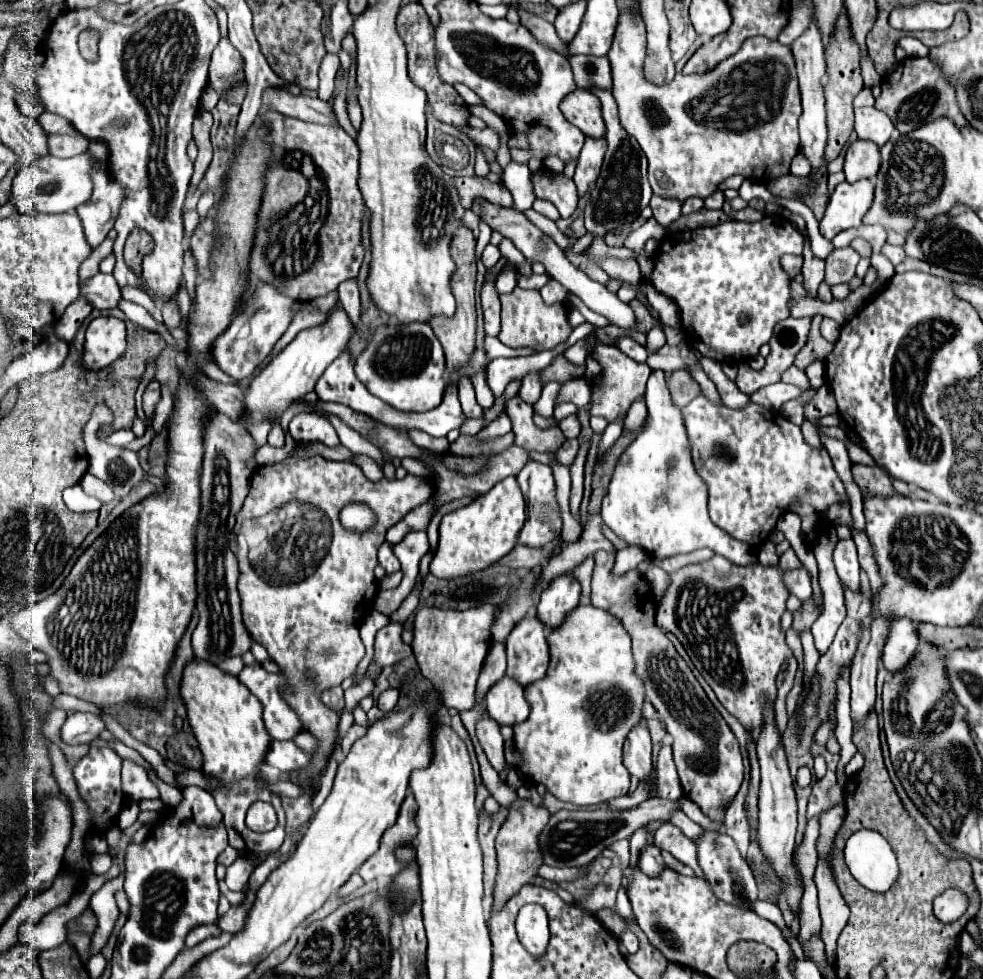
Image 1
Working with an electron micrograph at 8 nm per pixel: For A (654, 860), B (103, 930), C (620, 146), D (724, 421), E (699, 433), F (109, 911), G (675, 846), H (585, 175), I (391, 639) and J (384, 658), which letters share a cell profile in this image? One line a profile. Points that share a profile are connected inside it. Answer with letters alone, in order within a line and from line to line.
A
B F
C
D E
G
H
I J

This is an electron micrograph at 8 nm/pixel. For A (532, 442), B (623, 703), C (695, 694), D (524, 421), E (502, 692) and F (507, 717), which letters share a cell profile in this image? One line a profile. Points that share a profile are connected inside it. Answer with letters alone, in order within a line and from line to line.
A D
B
C
E F

